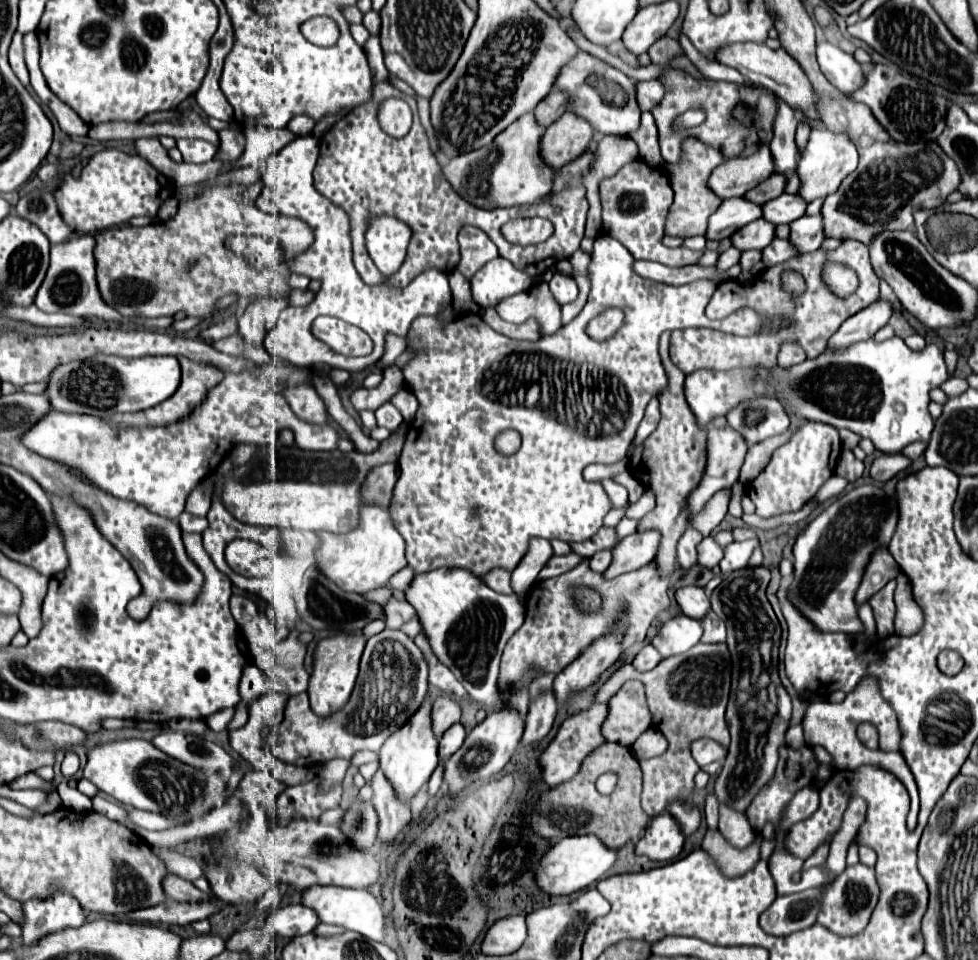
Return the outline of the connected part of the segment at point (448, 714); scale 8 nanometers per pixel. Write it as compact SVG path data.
M441 694L435 702L433 702L433 710L431 710L431 728L437 740L441 740L443 732L447 728L451 728L455 722L459 722L461 718L461 704L453 702L453 698L445 698L445 694Z

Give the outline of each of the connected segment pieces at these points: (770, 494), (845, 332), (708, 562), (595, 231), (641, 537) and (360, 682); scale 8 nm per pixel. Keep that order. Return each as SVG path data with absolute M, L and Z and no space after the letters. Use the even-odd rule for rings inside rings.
M809 420L797 426L789 442L785 442L773 452L769 464L749 488L749 496L755 504L755 514L761 518L773 518L801 510L801 506L809 502L817 494L821 484L835 472L839 454L841 440L833 426Z
M879 298L871 306L859 310L849 320L843 322L843 326L833 334L829 340L829 346L851 346L853 342L871 338L879 328L883 328L893 314L893 304L885 298Z
M713 536L703 538L703 542L697 546L697 552L699 552L699 564L703 564L707 568L713 568L715 564L719 564L721 558L725 556L723 546L719 546Z
M603 136L595 150L591 168L583 176L583 186L587 190L589 214L587 214L587 232L585 236L597 238L601 234L601 204L599 204L599 182L607 176L613 176L627 162L637 158L637 144L629 136Z
M643 530L625 536L613 548L613 566L609 566L605 578L613 578L617 574L647 566L651 560L655 560L659 552L659 544L661 544L661 532L657 530Z
M383 630L367 640L355 690L341 714L333 714L333 718L317 718L309 710L307 694L287 700L279 740L269 738L273 754L285 762L309 766L333 758L353 758L353 754L361 750L379 752L383 742L405 726L405 722L421 708L429 690L427 672L429 666L421 650L407 634L401 630Z

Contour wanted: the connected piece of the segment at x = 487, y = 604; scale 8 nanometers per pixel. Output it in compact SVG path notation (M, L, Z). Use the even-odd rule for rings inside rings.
M441 568L429 574L417 574L405 596L415 608L435 656L469 692L473 692L471 696L479 700L489 714L505 708L497 692L499 658L505 642L521 626L515 622L521 622L523 616L507 616L505 596L497 594L479 576L463 568Z

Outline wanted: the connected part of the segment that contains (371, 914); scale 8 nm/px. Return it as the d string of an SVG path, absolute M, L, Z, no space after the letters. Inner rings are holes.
M315 886L313 890L307 890L303 894L303 904L313 908L321 922L325 924L337 924L345 930L353 930L363 934L369 940L383 942L387 936L387 916L383 914L381 902L367 890L351 890L351 888L339 888L339 886Z

